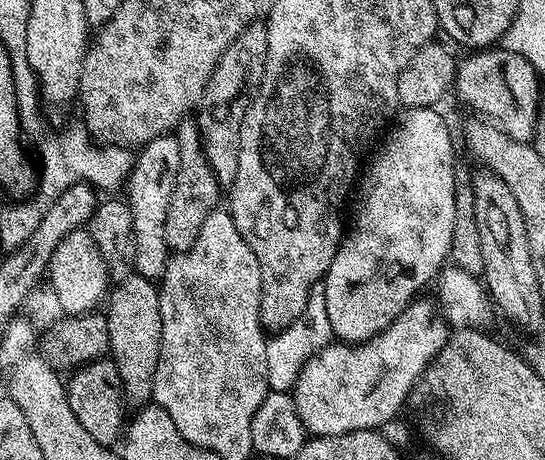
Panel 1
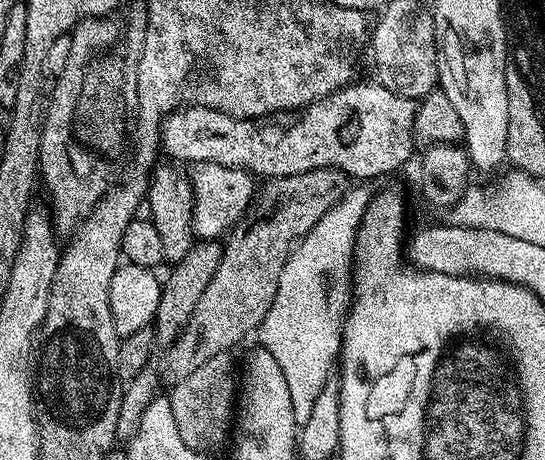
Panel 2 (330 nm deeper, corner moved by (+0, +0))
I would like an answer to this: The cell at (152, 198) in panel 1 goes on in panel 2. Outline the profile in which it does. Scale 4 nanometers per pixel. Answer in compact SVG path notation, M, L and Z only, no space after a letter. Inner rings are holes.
M198 162L191 165L190 179L192 231L200 240L220 240L225 234L231 233L253 207L254 197L258 191L258 184L252 173L241 168L218 166L214 162ZM244 211L246 211L245 216Z

